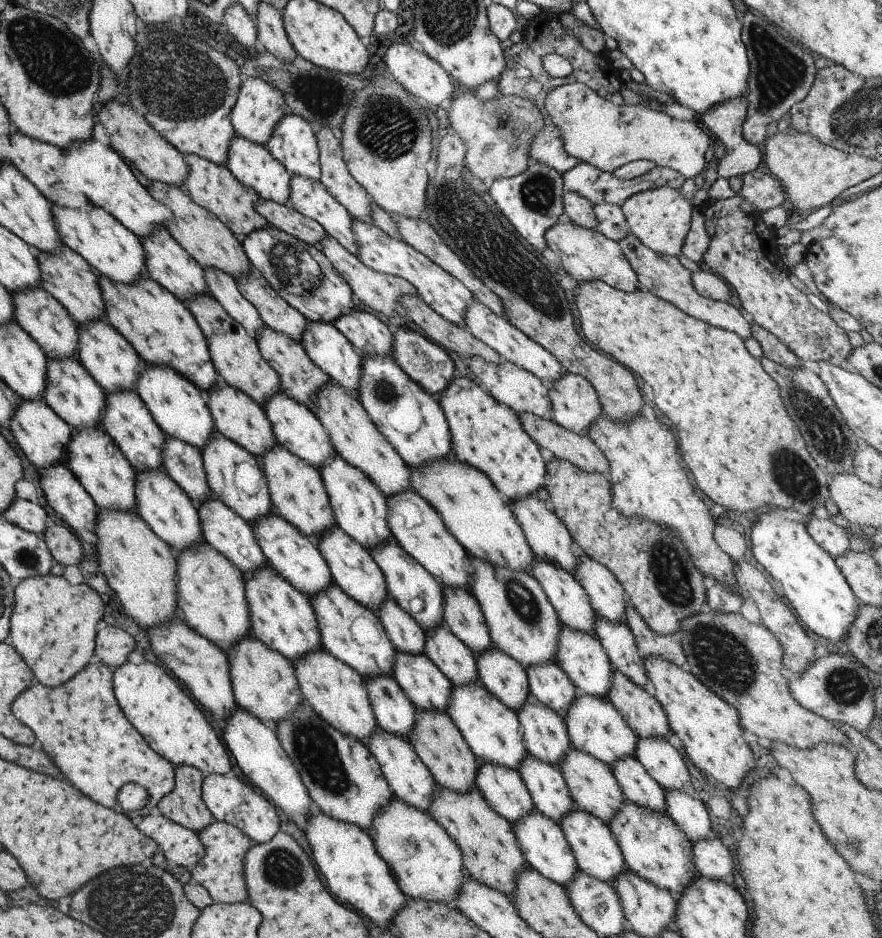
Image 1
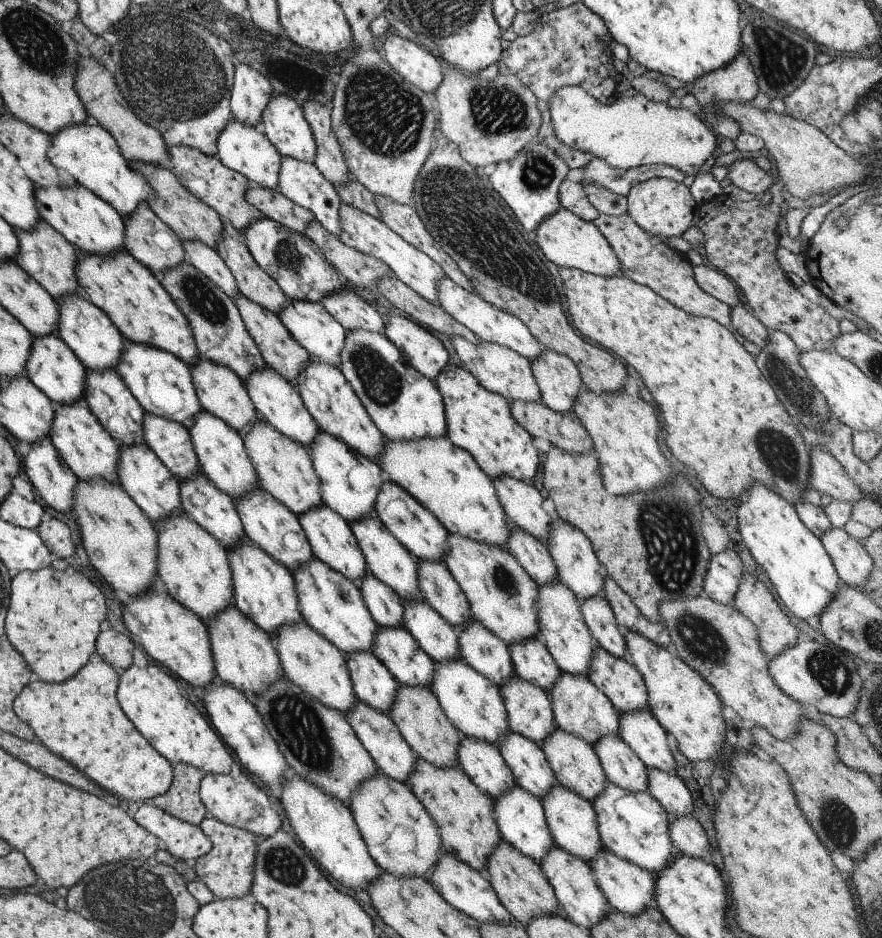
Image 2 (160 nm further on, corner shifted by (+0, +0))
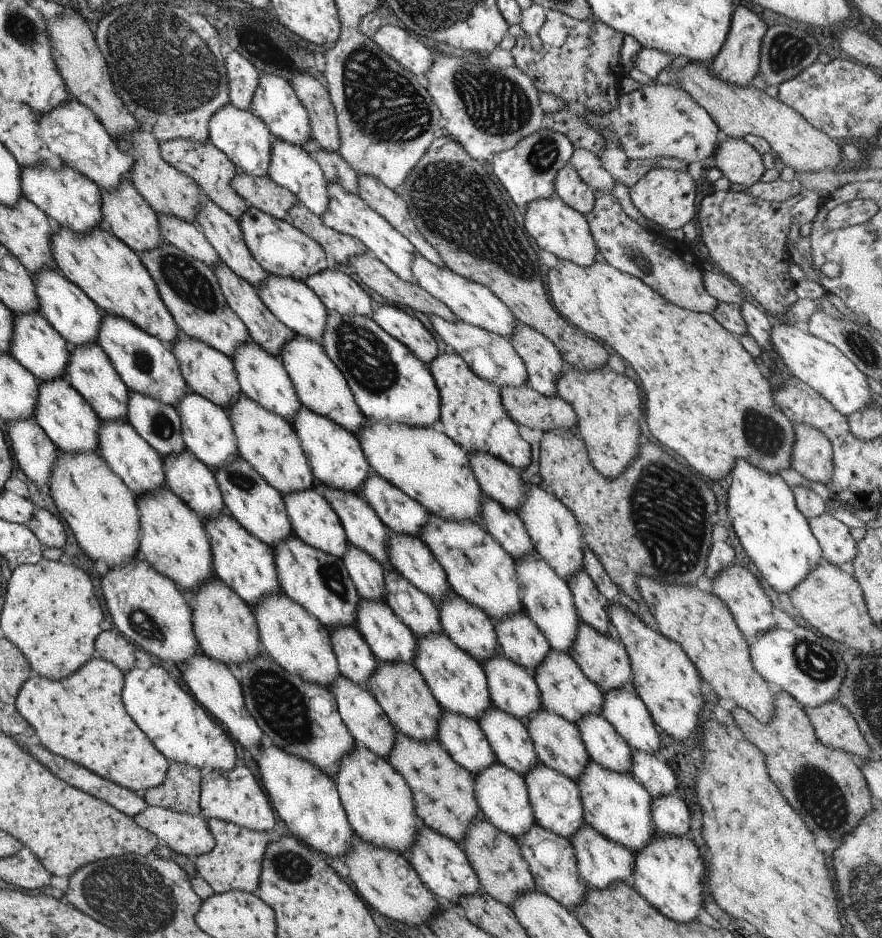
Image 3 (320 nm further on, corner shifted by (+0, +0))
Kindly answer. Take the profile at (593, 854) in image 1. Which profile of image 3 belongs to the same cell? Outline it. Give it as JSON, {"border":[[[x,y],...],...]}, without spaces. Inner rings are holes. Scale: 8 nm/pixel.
{"border":[[[540,763],[533,770],[525,772],[522,779],[527,788],[529,806],[533,810],[535,823],[541,826],[543,830],[551,830],[553,834],[570,841],[571,836],[577,834],[577,830],[585,824],[583,821],[583,806],[581,806],[581,798],[579,798],[576,783]]]}

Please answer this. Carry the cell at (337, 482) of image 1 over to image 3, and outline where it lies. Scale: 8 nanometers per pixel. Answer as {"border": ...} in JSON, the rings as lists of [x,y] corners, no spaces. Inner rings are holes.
{"border":[[[302,405],[297,416],[293,416],[291,426],[299,438],[301,451],[309,464],[314,481],[321,486],[327,486],[329,490],[335,488],[341,492],[359,495],[361,484],[365,482],[365,478],[369,478],[371,470],[361,453],[361,446],[356,436],[349,434],[335,422],[329,422],[327,418],[313,414]]]}

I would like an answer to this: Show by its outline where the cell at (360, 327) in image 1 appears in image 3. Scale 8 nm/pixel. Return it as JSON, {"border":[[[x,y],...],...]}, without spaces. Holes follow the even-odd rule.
{"border":[[[323,270],[302,281],[325,306],[339,315],[357,314],[372,316],[369,296],[343,272],[339,270]]]}

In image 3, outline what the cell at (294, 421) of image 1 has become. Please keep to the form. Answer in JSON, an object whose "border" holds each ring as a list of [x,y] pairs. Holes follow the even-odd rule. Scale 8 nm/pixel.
{"border":[[[249,339],[241,344],[241,348],[237,348],[237,352],[233,352],[233,358],[230,360],[236,373],[240,392],[265,411],[273,412],[273,414],[277,414],[277,417],[281,416],[283,421],[292,425],[293,416],[297,416],[301,402],[295,395],[293,384],[279,358],[267,354],[265,350],[261,350],[255,342]]]}

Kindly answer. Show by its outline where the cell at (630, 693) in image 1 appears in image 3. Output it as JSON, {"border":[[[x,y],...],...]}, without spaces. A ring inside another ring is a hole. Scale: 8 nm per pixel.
{"border":[[[581,621],[577,624],[577,634],[575,634],[573,648],[569,650],[568,656],[577,664],[585,678],[593,682],[602,693],[607,690],[630,687],[633,682],[629,658],[616,637],[613,634],[599,634]]]}

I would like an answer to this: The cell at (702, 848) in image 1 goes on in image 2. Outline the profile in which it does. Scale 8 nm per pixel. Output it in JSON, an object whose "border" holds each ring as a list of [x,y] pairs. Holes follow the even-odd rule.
{"border":[[[692,816],[670,818],[669,838],[671,838],[671,844],[673,844],[675,851],[680,855],[704,860],[711,857],[711,846],[707,835],[699,822],[694,820]]]}

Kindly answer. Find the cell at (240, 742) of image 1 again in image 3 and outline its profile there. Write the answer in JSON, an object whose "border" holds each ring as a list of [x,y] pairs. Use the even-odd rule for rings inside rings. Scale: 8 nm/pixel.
{"border":[[[198,652],[193,658],[183,662],[179,666],[179,670],[182,672],[183,681],[185,681],[189,692],[193,695],[193,699],[213,716],[213,720],[216,720],[225,728],[229,738],[233,738],[243,748],[247,748],[247,746],[257,748],[259,746],[261,730],[257,728],[257,724],[245,709],[239,682],[235,680],[226,666]]]}

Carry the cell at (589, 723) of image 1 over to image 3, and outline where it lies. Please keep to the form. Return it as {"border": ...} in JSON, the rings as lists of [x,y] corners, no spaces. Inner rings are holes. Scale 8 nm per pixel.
{"border":[[[550,649],[545,660],[541,662],[541,666],[537,666],[537,670],[531,674],[539,690],[541,707],[547,712],[551,712],[571,724],[577,724],[577,720],[581,722],[581,718],[585,718],[587,714],[601,715],[603,693],[593,682],[585,678],[577,664],[565,652]]]}

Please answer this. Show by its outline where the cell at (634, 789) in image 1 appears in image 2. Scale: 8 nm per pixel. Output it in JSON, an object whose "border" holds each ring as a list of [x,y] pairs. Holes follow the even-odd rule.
{"border":[[[618,736],[599,738],[592,748],[608,782],[629,792],[648,792],[646,767]]]}

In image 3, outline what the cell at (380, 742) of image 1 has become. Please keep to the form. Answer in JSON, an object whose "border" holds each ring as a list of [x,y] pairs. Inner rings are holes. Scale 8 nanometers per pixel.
{"border":[[[341,675],[337,676],[337,680],[331,682],[329,692],[333,696],[337,713],[346,727],[346,730],[351,734],[356,744],[363,745],[369,752],[373,752],[377,758],[387,760],[387,754],[393,752],[393,744],[395,744],[394,725],[386,718],[383,710],[377,705],[373,696],[366,690],[355,686],[353,682],[349,682],[347,678]]]}

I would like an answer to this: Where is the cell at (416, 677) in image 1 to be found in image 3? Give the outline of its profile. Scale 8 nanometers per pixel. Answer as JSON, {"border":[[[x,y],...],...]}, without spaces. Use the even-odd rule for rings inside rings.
{"border":[[[360,598],[357,602],[354,628],[377,661],[387,664],[413,664],[413,656],[417,652],[414,635],[395,617],[386,603],[375,600],[369,602],[365,598]]]}

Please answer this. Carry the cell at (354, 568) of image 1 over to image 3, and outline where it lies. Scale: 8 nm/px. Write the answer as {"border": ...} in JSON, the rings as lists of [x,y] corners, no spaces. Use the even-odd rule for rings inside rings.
{"border":[[[315,487],[301,490],[282,496],[287,518],[290,519],[292,533],[298,537],[307,546],[321,550],[323,554],[329,554],[335,558],[341,558],[345,554],[347,548],[347,538],[341,527],[341,522],[337,518],[337,514],[331,511],[329,504],[323,499],[323,496],[315,489]]]}

